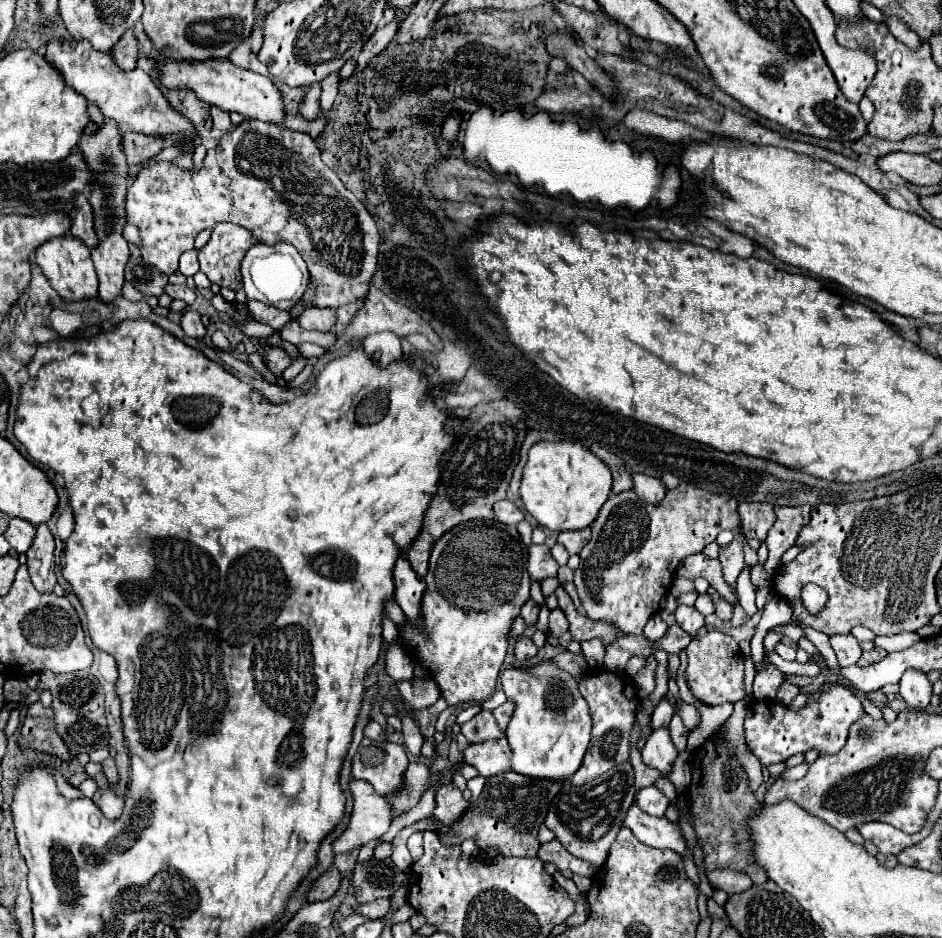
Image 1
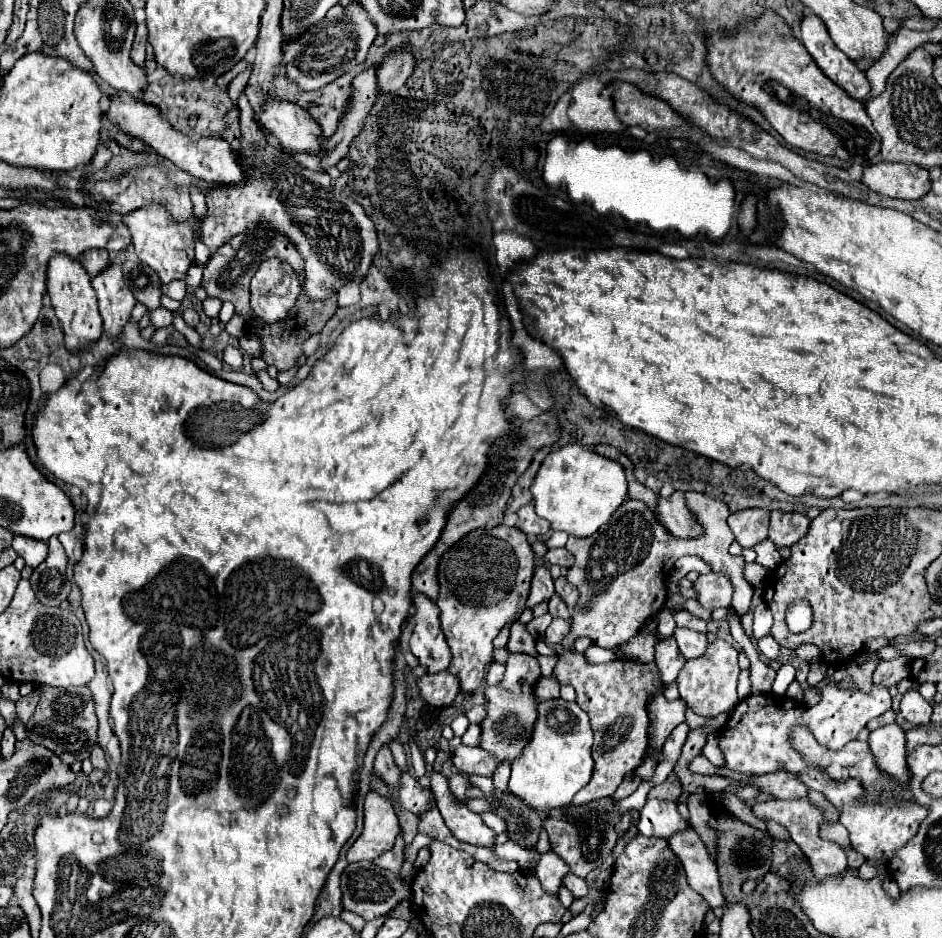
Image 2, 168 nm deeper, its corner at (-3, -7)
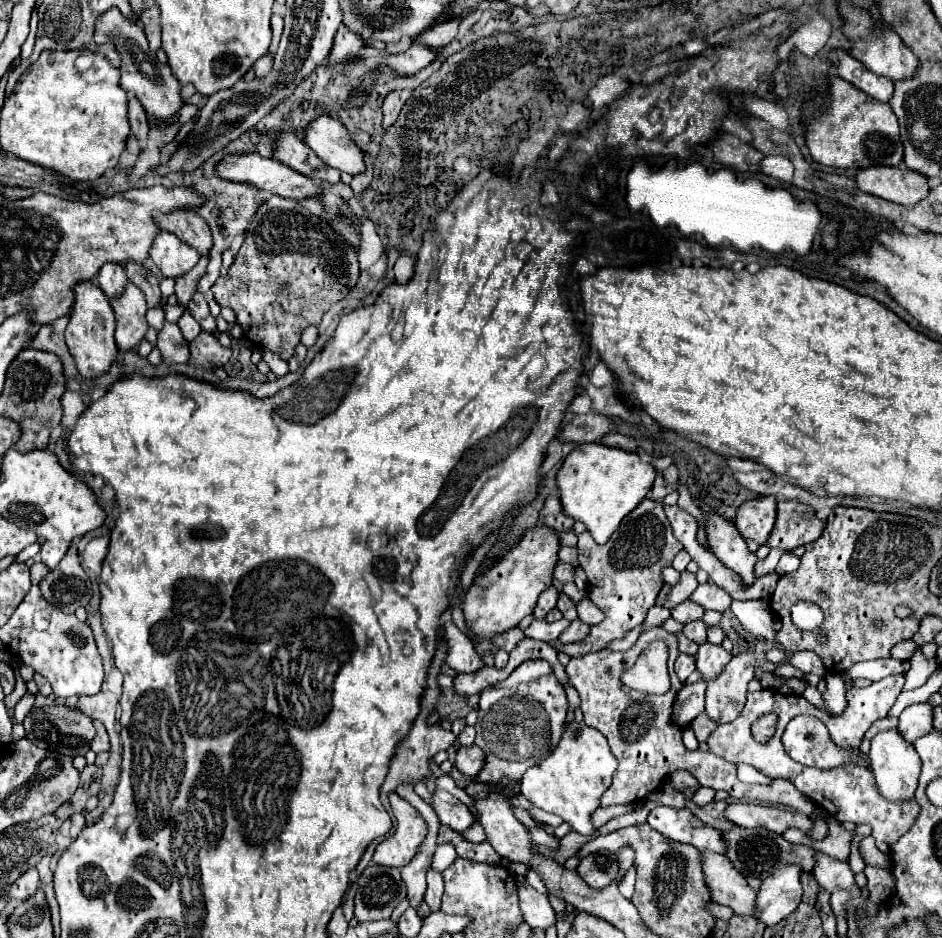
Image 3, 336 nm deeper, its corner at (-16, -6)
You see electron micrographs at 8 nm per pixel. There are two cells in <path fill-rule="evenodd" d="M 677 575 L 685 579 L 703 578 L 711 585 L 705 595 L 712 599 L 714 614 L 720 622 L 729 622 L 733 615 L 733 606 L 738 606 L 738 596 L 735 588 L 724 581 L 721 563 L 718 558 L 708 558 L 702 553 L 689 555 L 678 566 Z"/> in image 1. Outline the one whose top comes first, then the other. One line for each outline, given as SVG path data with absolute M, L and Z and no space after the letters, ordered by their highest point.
M702 553L689 555L687 559L683 559L680 566L678 566L677 575L685 579L703 578L708 581L708 584L716 588L721 598L727 599L732 606L738 606L738 596L735 588L731 588L729 584L724 581L721 563L718 558L708 558Z
M712 586L706 590L705 595L708 595L710 599L712 599L712 604L714 604L714 614L717 615L720 622L729 622L732 619L733 615L733 606L732 604L727 601L727 599L721 598L721 595L718 594L716 588Z

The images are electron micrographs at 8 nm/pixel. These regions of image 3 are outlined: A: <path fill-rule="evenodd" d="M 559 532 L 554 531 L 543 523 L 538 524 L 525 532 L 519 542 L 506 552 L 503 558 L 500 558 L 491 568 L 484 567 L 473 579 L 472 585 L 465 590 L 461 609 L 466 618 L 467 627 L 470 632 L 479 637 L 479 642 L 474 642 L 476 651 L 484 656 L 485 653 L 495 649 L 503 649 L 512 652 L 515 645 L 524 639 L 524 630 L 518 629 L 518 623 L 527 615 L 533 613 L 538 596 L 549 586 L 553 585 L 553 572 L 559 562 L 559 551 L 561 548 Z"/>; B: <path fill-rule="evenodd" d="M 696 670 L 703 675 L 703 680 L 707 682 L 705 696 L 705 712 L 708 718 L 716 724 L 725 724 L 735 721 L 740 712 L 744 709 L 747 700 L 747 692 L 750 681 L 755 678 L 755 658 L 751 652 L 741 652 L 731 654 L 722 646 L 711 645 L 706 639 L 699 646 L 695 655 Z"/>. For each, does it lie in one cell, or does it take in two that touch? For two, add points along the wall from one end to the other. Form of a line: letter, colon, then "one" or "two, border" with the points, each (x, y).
A: two, border (516, 626), (498, 632), (490, 639), (496, 648)
B: two, border (734, 655), (723, 670), (714, 679), (707, 682)

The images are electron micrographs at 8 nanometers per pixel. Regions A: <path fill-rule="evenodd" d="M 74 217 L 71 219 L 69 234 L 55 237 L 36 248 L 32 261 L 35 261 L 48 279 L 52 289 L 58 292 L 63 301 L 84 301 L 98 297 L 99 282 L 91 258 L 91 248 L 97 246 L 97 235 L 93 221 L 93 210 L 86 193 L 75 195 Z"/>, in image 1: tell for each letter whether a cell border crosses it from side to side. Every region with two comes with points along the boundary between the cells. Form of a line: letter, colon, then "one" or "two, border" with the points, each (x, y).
A: two, border (68, 234), (80, 240), (90, 250)

